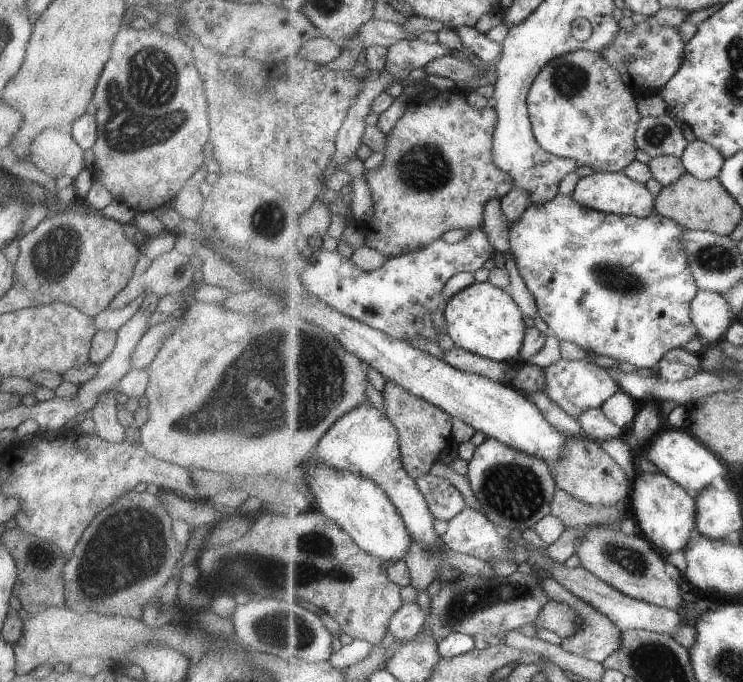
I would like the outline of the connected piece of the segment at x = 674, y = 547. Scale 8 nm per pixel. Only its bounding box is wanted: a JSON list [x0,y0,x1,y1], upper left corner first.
[630,473,697,556]

